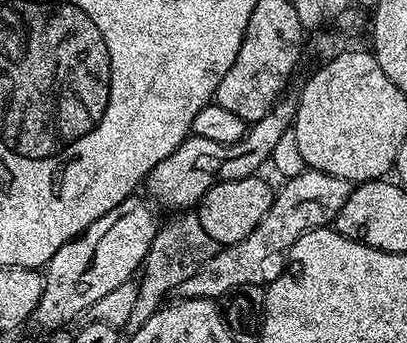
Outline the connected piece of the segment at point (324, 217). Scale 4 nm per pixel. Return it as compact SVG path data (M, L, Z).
M310 170L297 174L288 179L283 189L275 192L275 201L269 206L265 218L249 230L241 242L220 247L193 274L193 278L185 278L177 289L180 297L189 300L210 300L212 298L226 297L228 292L241 286L257 284L260 286L274 282L283 273L287 251L305 234L314 228L328 227L334 221L335 215L345 206L345 198L349 198L353 184L345 178L333 178L333 174L312 172Z

